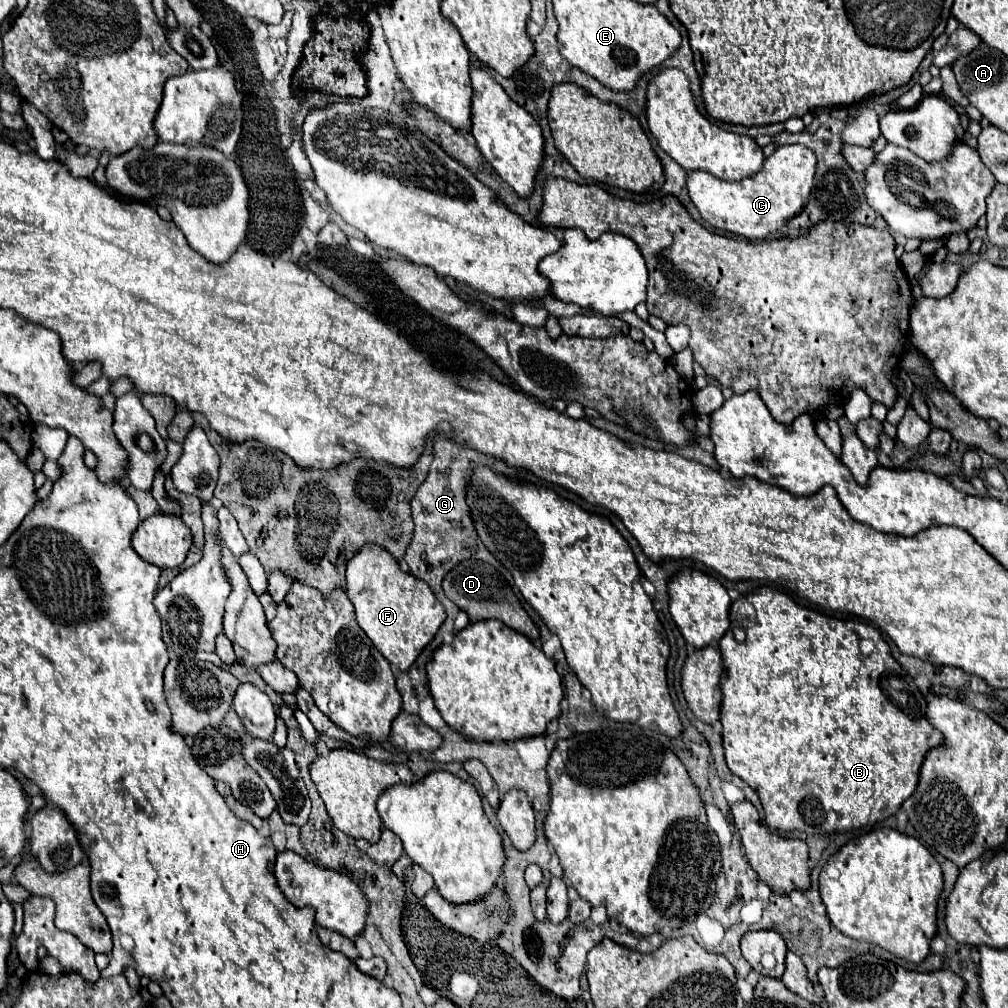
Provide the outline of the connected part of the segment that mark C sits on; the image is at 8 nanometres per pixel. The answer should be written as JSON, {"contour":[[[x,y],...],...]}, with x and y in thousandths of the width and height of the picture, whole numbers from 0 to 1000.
{"contour":[[[776,144],[758,158],[754,172],[738,180],[722,182],[698,170],[687,170],[681,176],[683,195],[694,209],[696,217],[710,227],[736,233],[740,237],[758,237],[776,227],[786,215],[794,211],[806,189],[810,170],[810,154],[798,144]]]}

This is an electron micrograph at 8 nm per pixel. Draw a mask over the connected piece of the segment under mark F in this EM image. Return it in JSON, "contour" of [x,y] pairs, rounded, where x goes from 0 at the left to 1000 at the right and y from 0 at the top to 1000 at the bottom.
{"contour":[[[363,541],[345,557],[343,574],[343,590],[353,604],[355,620],[393,664],[405,666],[440,618],[438,598],[431,592],[425,578],[401,568],[395,557],[373,541]]]}

